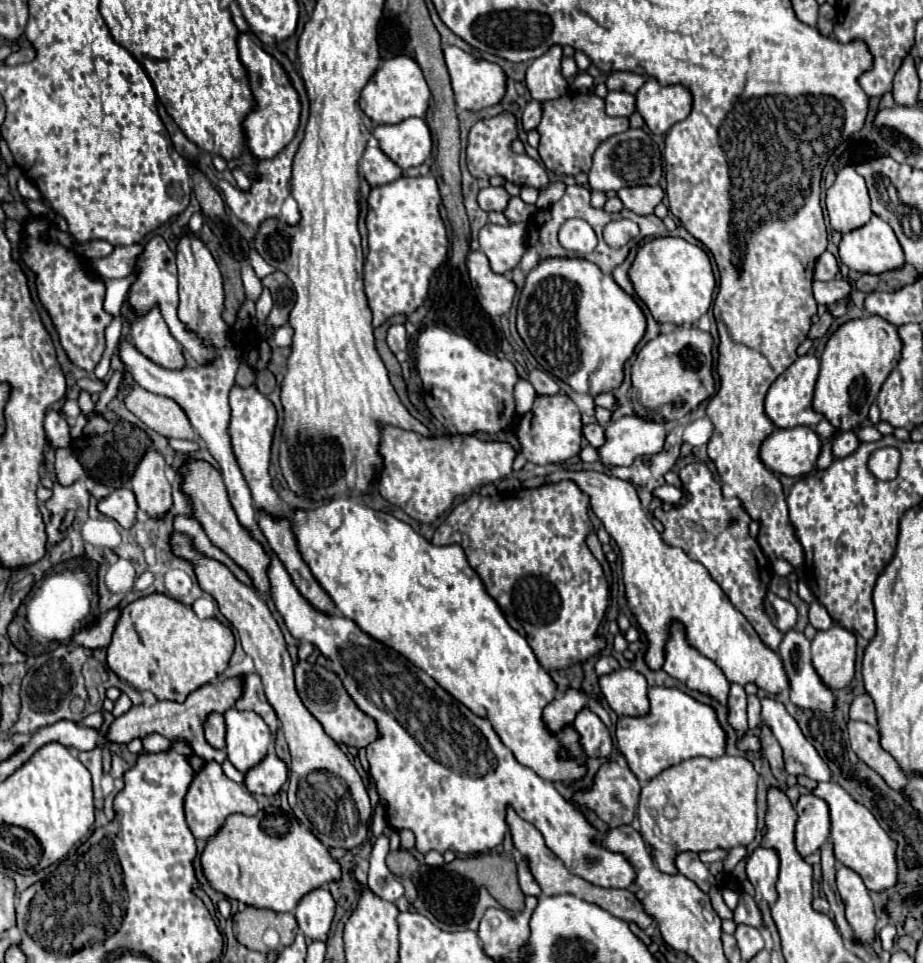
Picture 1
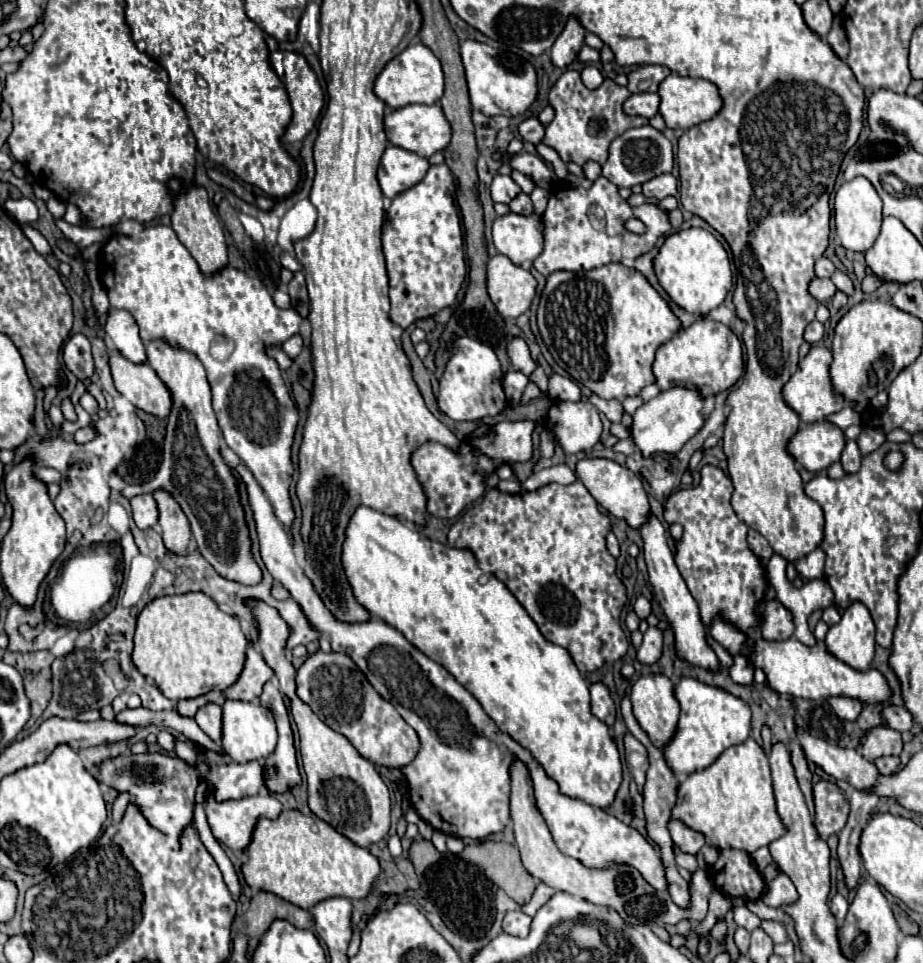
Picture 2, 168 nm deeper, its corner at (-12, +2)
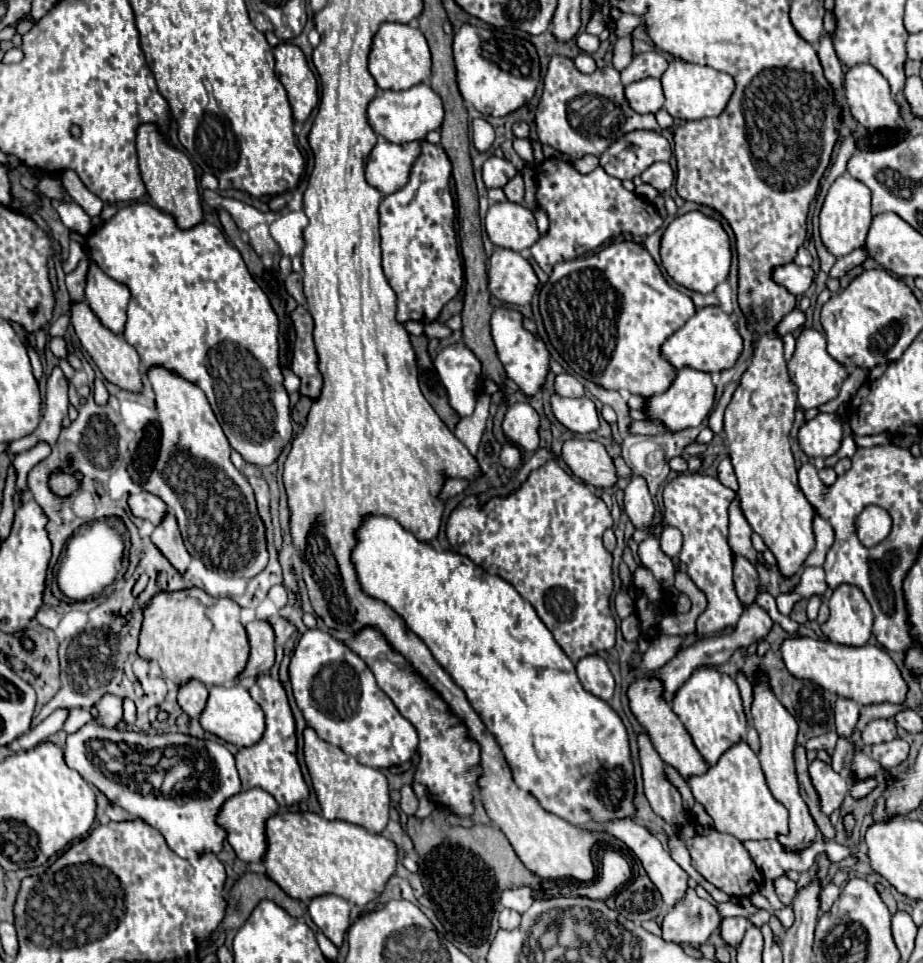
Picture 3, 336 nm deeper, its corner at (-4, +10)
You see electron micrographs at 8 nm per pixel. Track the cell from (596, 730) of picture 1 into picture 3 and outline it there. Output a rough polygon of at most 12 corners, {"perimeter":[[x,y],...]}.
{"perimeter":[[603,658],[579,660],[577,674],[587,692],[609,702],[613,680]]}

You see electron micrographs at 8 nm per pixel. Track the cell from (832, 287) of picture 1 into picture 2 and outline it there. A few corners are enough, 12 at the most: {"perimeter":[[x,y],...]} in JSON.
{"perimeter":[[813,278],[809,294],[817,302],[833,298],[831,278]]}

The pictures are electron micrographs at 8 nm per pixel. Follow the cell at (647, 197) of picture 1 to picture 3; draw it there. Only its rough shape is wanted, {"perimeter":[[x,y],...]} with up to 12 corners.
{"perimeter":[[655,162],[641,180],[667,192],[675,180],[669,162]]}

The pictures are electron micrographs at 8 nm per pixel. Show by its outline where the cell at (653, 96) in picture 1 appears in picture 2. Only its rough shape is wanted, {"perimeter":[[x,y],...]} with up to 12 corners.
{"perimeter":[[671,74],[661,82],[667,128],[689,130],[723,106],[705,78]]}

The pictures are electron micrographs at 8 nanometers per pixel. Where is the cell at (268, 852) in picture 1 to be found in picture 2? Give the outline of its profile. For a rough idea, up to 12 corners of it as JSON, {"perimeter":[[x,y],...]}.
{"perimeter":[[283,810],[247,846],[249,886],[309,910],[367,898],[381,866]]}

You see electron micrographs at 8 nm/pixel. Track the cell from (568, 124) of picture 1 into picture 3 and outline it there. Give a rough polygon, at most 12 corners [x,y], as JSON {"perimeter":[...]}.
{"perimeter":[[553,56],[535,112],[539,142],[601,156],[631,130],[617,70],[581,74]]}

